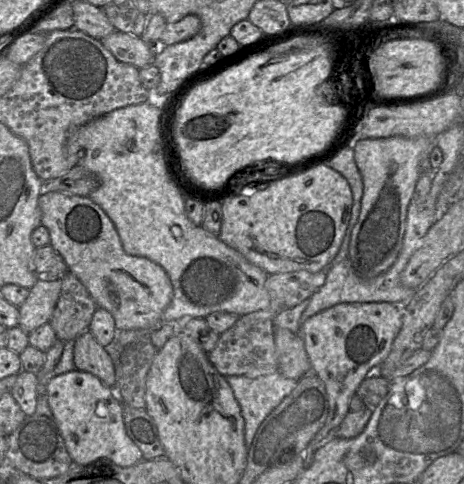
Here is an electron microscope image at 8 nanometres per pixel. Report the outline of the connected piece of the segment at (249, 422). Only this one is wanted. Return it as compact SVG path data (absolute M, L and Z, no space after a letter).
M279 372L256 378L225 378L240 406L245 445L249 448L261 423L293 391L298 380L287 378Z

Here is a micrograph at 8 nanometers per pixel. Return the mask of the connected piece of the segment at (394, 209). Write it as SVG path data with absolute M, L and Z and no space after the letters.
M435 137L366 138L352 144L363 182L361 210L352 228L348 259L355 274L372 279L387 271L402 248L408 205L420 176L420 164L435 145Z

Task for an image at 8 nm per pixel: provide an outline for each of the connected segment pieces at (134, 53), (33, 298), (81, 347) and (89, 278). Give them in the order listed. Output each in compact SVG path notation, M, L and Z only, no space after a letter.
M114 31L101 41L123 63L138 69L154 64L155 51L141 37Z
M38 279L29 289L29 295L24 303L18 307L19 324L27 334L38 327L49 323L62 287L62 280L45 281Z
M89 330L75 340L73 359L77 370L95 375L109 388L115 387L115 364L107 349L96 341Z
M45 188L38 205L42 212L41 225L49 230L50 245L63 257L69 271L86 287L97 308L111 313L117 332L154 330L162 322L163 312L173 297L173 286L166 271L148 258L127 254L113 222L89 196L67 195Z

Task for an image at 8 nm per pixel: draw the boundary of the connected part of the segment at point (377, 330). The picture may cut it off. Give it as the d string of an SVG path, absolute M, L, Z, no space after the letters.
M388 302L340 303L323 310L299 325L298 335L301 336L306 353L309 357L312 372L325 385L329 410L323 427L315 434L304 453L304 467L309 466L316 451L335 436L335 431L347 415L349 402L356 390L368 375L375 373L378 366L391 351L392 344L402 327L402 310L400 306Z

